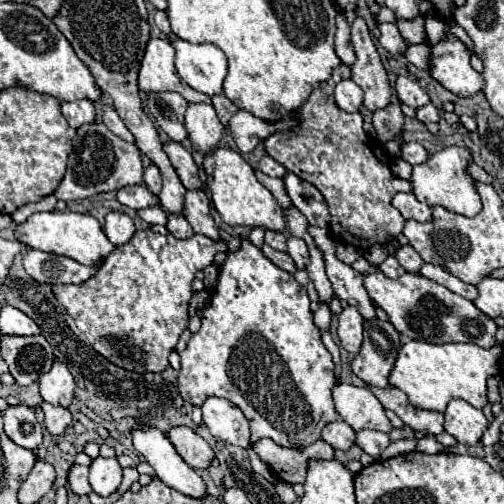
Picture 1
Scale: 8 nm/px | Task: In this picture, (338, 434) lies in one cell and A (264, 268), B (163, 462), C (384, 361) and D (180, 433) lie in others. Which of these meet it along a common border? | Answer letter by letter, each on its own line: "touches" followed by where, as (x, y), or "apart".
A: touches (325, 425)
B: apart
C: apart
D: apart

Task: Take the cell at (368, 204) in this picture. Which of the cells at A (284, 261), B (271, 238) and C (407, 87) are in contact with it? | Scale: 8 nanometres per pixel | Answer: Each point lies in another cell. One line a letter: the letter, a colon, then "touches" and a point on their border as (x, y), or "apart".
A: apart
B: apart
C: apart

